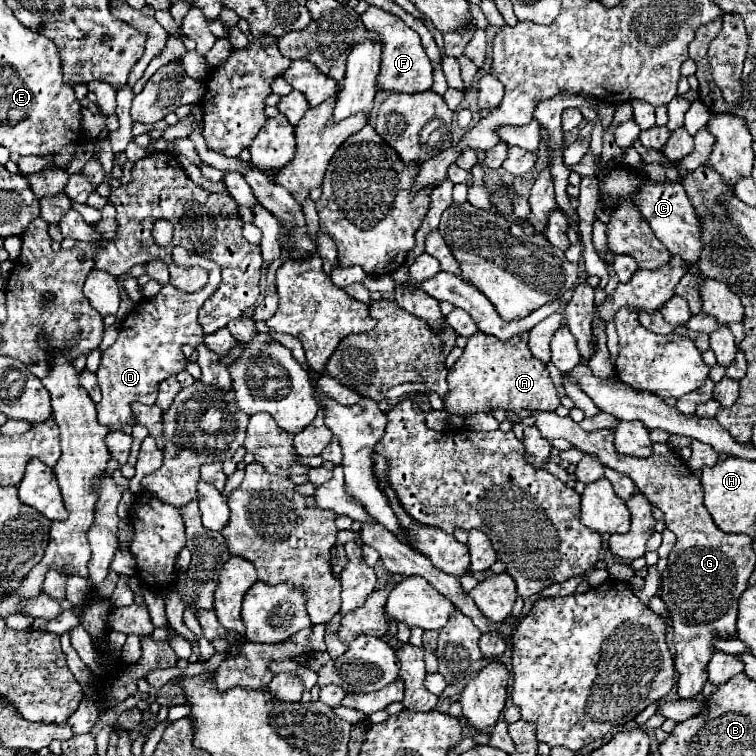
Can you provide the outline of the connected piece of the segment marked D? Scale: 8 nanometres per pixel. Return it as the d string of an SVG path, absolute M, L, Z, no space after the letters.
M183 248L173 250L173 262L185 268L203 266L209 272L209 282L203 290L193 294L187 294L173 286L163 286L157 296L137 304L121 323L117 342L103 352L101 364L97 368L97 380L103 392L103 398L97 404L97 414L99 422L109 426L111 430L135 422L131 416L133 402L155 404L159 382L163 378L175 376L185 368L185 356L181 352L183 344L203 342L203 328L199 326L197 312L203 306L203 302L219 288L221 270L211 260L195 256Z

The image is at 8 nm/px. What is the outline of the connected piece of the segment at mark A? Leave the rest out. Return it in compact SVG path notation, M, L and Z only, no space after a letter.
M477 332L469 338L461 358L453 364L449 372L449 392L443 398L445 410L457 416L469 416L473 412L489 412L491 408L501 410L545 410L553 412L561 400L557 390L545 370L545 364L539 362L527 346L529 332L517 334L507 342L499 342L489 334Z

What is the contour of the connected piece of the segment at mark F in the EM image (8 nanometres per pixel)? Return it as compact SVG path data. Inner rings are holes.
M369 6L365 14L361 14L361 22L365 28L381 38L381 70L377 74L377 92L423 92L429 90L433 84L433 74L431 74L431 62L421 46L421 38L415 30L405 26L397 16Z

